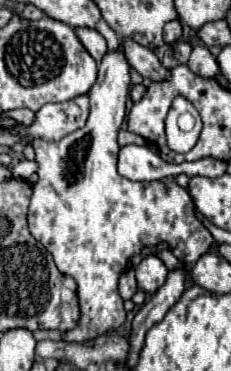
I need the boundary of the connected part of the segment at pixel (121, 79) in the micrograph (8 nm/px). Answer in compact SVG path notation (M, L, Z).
M119 48L117 52L107 52L105 58L103 58L101 64L99 64L97 82L95 82L93 88L89 90L91 112L89 112L87 124L85 124L83 128L71 132L69 136L61 138L59 142L33 140L33 148L35 148L35 154L37 154L35 162L39 164L39 170L37 170L39 180L37 180L37 184L33 186L33 196L31 196L31 206L29 206L29 230L31 230L31 234L33 234L33 236L35 236L35 238L51 252L51 256L53 256L57 268L59 268L63 274L75 278L75 282L77 282L77 286L79 286L79 288L77 288L77 296L79 296L79 306L81 306L81 320L79 320L79 324L77 324L73 330L69 330L69 332L63 336L63 340L67 340L67 342L85 342L85 340L97 338L97 336L105 334L107 330L119 328L119 326L125 322L125 308L123 308L123 298L119 296L119 290L117 290L117 282L119 282L121 272L127 270L129 260L131 260L135 254L139 254L143 246L155 246L155 244L159 244L159 242L165 242L165 244L169 244L171 252L173 252L175 256L179 256L183 262L195 264L195 262L199 260L199 256L203 256L205 252L209 252L209 248L211 248L211 244L213 244L213 236L211 236L211 232L203 226L203 222L195 216L193 200L191 200L191 196L189 196L189 192L187 192L185 188L181 188L181 186L179 186L177 182L173 182L173 180L131 182L131 180L123 178L123 176L117 172L117 154L119 154L117 132L119 132L119 128L121 128L121 124L123 124L123 120L125 120L125 102L127 102L127 96L129 96L129 84L131 84L131 78L129 78L129 64L127 64L127 60L125 60L125 56L123 56L123 48Z

